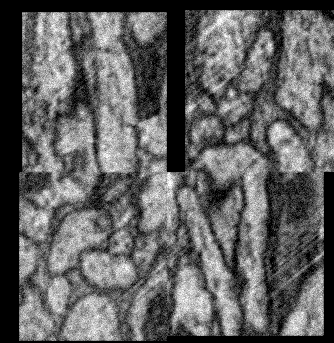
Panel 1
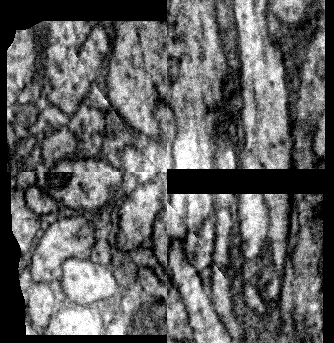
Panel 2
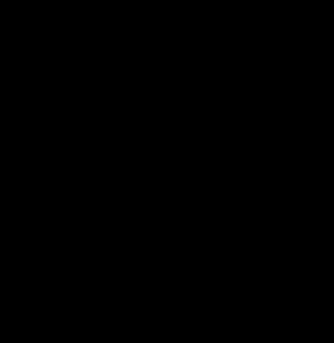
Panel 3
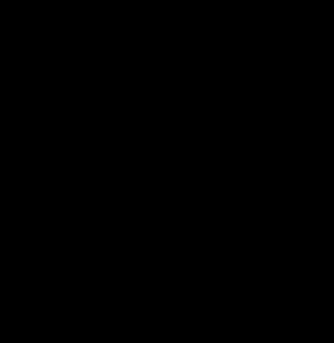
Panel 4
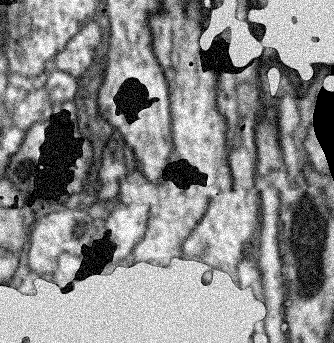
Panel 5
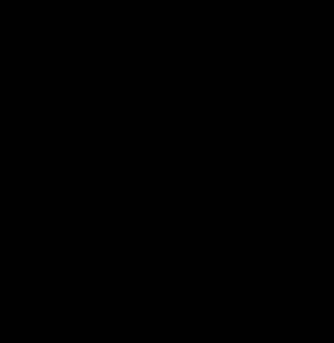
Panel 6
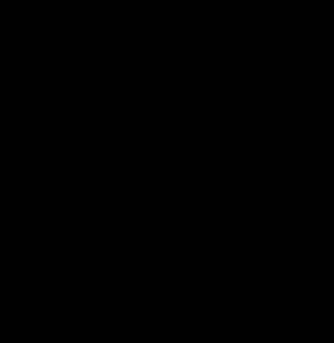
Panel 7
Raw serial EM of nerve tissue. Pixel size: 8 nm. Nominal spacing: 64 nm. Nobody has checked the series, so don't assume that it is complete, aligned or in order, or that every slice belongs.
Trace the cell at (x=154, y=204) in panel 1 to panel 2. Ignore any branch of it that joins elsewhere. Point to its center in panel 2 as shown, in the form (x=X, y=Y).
(x=136, y=216)

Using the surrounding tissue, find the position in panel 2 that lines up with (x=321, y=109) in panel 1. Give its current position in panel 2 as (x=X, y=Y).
(x=152, y=104)

